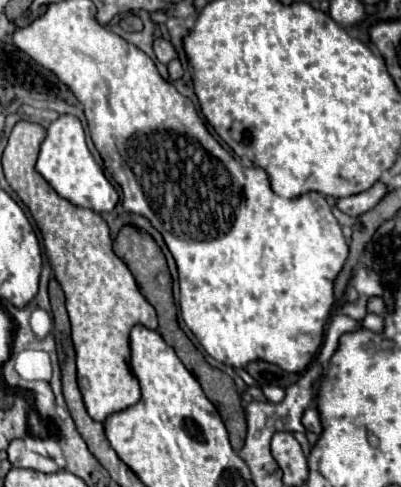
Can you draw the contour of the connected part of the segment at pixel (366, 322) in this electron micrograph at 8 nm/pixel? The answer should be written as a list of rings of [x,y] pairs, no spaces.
[[[367,314],[361,320],[361,326],[367,328],[367,330],[373,330],[373,332],[381,332],[383,330],[383,318],[377,316],[377,314]]]

